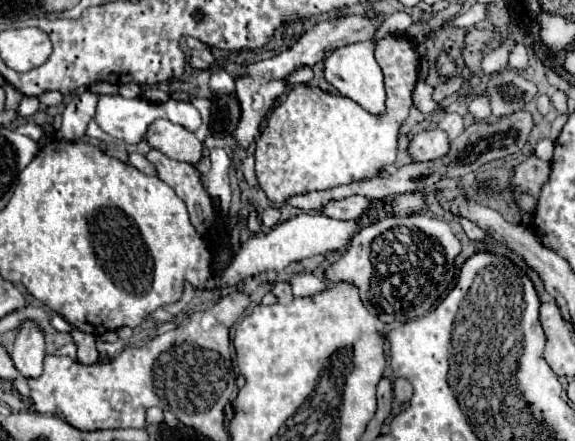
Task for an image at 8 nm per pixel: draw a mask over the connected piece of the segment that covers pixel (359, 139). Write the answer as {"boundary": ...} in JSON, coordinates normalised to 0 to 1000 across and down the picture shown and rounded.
{"boundary":[[[680,75],[652,93],[652,134],[659,152],[666,156],[670,211],[673,211],[670,256],[663,261],[642,261],[642,252],[635,252],[624,234],[614,234],[614,224],[600,215],[579,215],[562,202],[544,202],[537,193],[513,193],[492,220],[492,229],[482,224],[443,329],[447,410],[475,465],[489,465],[506,442],[520,442],[534,433],[562,433],[562,429],[576,429],[597,415],[649,401],[652,392],[666,388],[666,379],[687,365],[690,306],[701,274],[711,261],[711,247],[718,243],[715,220],[725,188],[732,120],[725,111],[725,98],[718,98],[711,84]]]}

